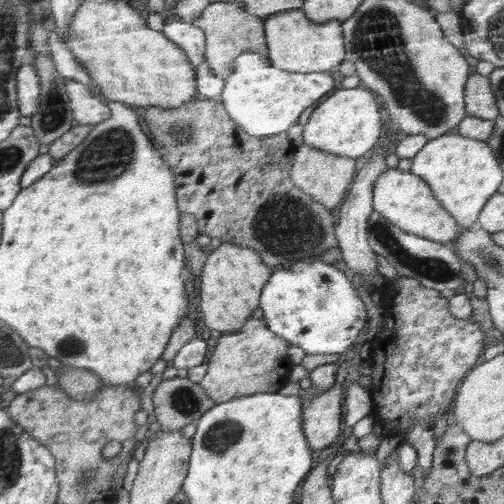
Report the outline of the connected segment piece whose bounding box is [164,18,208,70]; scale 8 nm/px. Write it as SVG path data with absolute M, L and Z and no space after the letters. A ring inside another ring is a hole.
M173 18L164 29L165 35L176 42L195 64L199 66L207 61L207 33L196 24L180 18Z

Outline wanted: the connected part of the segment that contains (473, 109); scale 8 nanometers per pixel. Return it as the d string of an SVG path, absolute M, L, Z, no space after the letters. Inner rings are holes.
M475 73L465 87L465 111L471 117L494 120L499 115L496 97L490 89L488 75Z

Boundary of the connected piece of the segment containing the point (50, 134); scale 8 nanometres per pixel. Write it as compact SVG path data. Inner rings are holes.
M35 53L37 71L43 87L41 107L31 117L32 126L42 144L56 143L77 125L68 93L68 79L64 78L52 54Z

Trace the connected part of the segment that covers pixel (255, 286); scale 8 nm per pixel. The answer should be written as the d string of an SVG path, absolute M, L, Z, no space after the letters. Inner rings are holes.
M225 240L210 254L204 272L204 300L202 310L206 314L206 322L210 328L221 331L223 334L235 333L242 330L248 322L252 310L258 308L260 292L264 291L265 284L270 278L272 270L262 264L260 253L252 248L243 247L234 243L234 240Z

